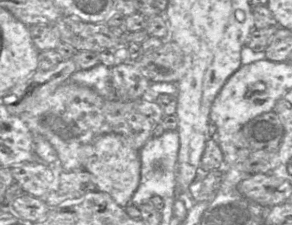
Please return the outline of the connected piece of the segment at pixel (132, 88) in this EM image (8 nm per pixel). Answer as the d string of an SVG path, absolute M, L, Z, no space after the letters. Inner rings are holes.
M127 63L110 68L110 81L119 101L141 99L151 83L138 68Z

